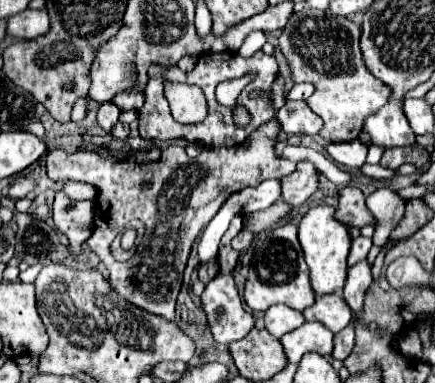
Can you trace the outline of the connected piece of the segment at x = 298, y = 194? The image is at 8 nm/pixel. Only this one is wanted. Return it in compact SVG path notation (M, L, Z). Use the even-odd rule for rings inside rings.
M300 160L296 170L280 180L282 184L282 200L296 210L302 206L316 190L318 190L318 170L312 162Z

